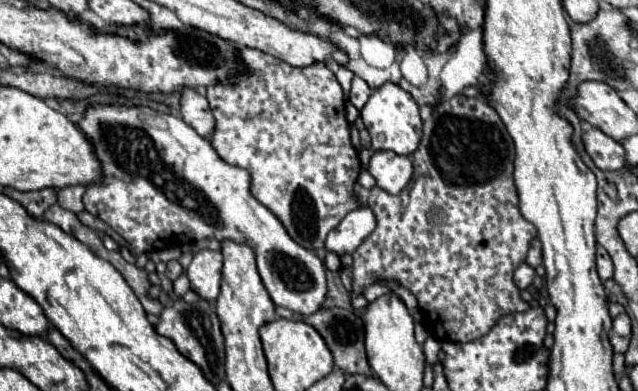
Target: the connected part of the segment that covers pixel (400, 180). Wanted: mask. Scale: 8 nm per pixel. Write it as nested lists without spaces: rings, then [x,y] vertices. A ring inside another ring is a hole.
[[[377,151],[371,157],[369,173],[375,177],[381,189],[397,195],[411,181],[413,163],[409,155],[397,155],[393,151]]]

